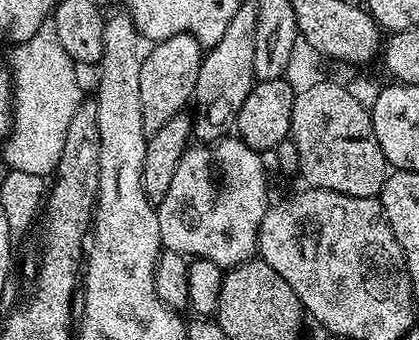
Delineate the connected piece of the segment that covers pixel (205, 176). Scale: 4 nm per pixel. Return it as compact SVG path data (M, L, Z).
M225 138L217 144L189 147L170 178L170 190L156 209L161 245L167 251L180 252L185 258L199 258L217 264L219 268L235 268L257 255L260 223L270 207L268 176L264 173L265 157L238 138Z

